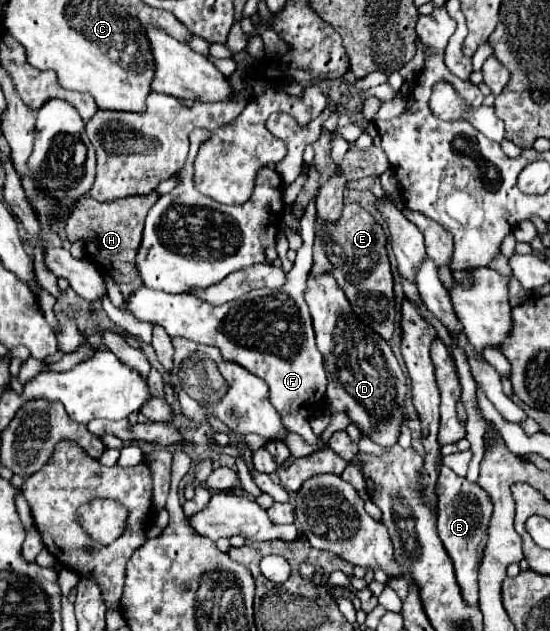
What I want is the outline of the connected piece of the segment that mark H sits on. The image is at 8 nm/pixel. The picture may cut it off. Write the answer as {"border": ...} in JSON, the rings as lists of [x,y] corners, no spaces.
{"border":[[[151,191],[145,196],[123,198],[121,203],[97,203],[91,197],[83,197],[73,209],[73,215],[67,219],[67,225],[65,225],[65,237],[71,243],[83,239],[87,259],[93,261],[117,283],[125,301],[135,289],[143,285],[137,265],[135,265],[135,255],[143,237],[145,215],[157,199],[159,199],[157,191]]]}

